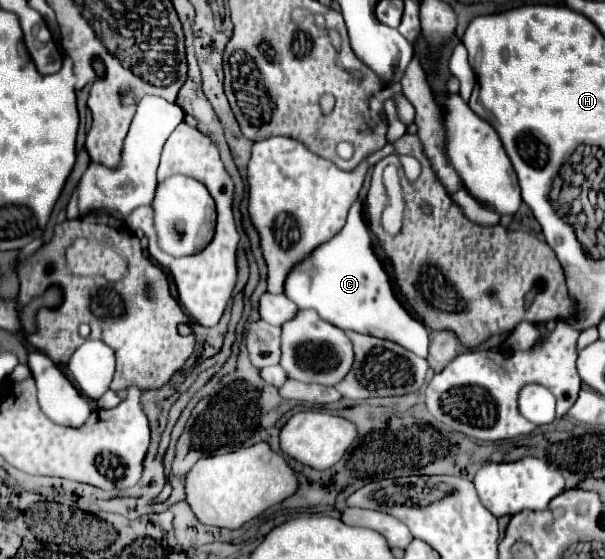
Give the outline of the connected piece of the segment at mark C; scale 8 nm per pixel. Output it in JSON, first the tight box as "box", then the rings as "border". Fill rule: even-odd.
{"box":[283,201,429,357],"border":[[[361,201],[353,203],[347,225],[331,241],[319,245],[307,261],[299,261],[299,265],[291,269],[283,293],[299,309],[315,309],[319,317],[339,329],[389,339],[419,357],[427,357],[429,333],[425,325],[413,319],[395,299],[389,277],[373,253],[371,233],[363,217]]]}

